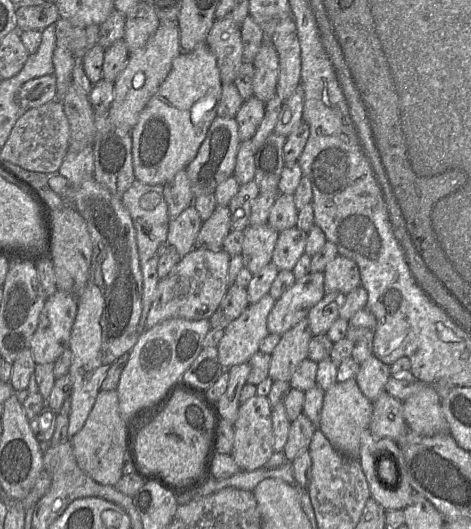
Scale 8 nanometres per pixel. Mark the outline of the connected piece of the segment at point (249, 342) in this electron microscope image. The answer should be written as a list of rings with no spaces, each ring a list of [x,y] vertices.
[[[269,294],[263,296],[224,329],[217,346],[224,370],[248,362],[259,351],[261,341],[269,334],[267,318],[275,302]]]

